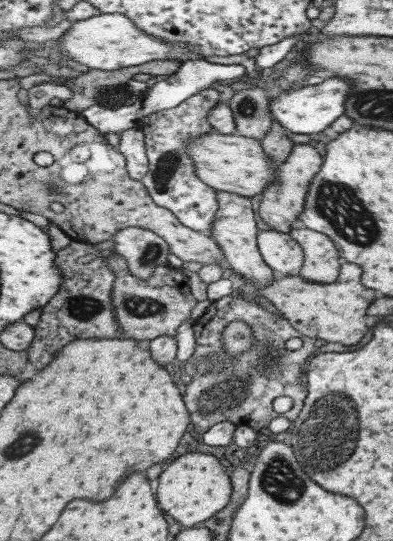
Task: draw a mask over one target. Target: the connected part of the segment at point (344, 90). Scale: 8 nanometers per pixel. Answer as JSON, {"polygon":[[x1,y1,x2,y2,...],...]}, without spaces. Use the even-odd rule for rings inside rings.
{"polygon":[[327,78,325,82,315,85,293,88,293,90,281,90,278,95,269,99,269,116,273,114,273,120,281,124,288,133,295,134,321,134,333,120,343,116,343,100,349,94,351,84,343,78]]}

